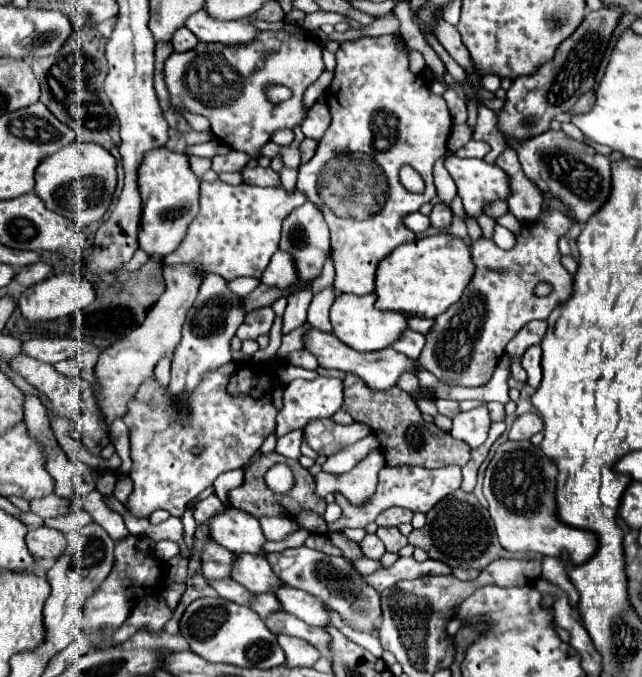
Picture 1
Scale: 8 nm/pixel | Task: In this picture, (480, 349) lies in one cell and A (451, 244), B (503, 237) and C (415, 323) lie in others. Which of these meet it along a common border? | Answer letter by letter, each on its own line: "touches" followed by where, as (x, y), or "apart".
A: touches (464, 287)
B: touches (503, 248)
C: touches (430, 327)

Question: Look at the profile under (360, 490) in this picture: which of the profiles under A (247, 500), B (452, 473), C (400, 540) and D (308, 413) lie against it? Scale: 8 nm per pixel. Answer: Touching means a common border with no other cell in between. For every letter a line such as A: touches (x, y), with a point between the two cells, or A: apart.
A: touches (315, 488)
B: touches (369, 498)
C: apart
D: apart

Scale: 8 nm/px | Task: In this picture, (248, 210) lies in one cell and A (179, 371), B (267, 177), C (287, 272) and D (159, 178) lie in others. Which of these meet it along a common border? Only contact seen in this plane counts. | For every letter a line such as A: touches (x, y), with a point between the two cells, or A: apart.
A: touches (217, 275)
B: touches (261, 186)
C: touches (268, 263)
D: touches (191, 222)

